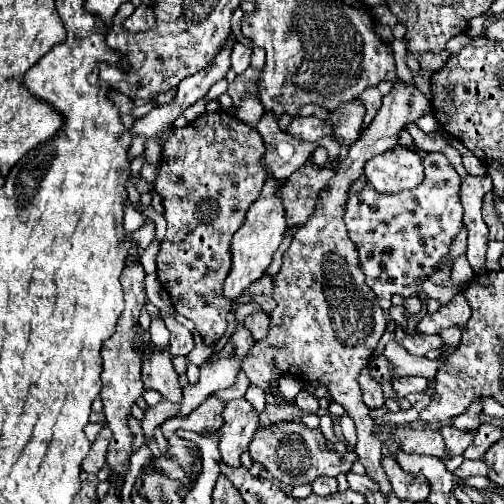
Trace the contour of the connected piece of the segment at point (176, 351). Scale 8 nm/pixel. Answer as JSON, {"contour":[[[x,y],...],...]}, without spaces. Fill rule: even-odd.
{"contour":[[[162,311],[159,312],[159,316],[162,320],[165,319],[165,325],[167,325],[170,332],[169,345],[171,345],[171,353],[173,355],[187,355],[195,347],[193,333],[185,329],[180,323],[177,323],[173,317],[163,315]]]}

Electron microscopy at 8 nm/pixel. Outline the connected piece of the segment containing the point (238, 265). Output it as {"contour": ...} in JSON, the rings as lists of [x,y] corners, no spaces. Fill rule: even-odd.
{"contour":[[[267,177],[265,185],[261,189],[261,195],[257,197],[257,201],[249,207],[249,211],[245,215],[245,223],[233,235],[233,241],[231,241],[233,267],[231,267],[231,271],[229,271],[229,275],[223,283],[223,297],[229,299],[229,301],[237,299],[257,277],[261,277],[269,269],[269,265],[273,261],[273,255],[275,255],[277,247],[281,245],[287,223],[285,223],[283,205],[275,197],[277,187],[279,187],[277,181],[273,181],[273,177]]]}

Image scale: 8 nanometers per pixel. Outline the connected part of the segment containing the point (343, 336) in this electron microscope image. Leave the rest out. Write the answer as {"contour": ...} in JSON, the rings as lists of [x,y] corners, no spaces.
{"contour":[[[395,83],[391,93],[383,97],[383,105],[377,111],[375,119],[363,131],[363,135],[351,145],[349,155],[343,159],[341,167],[335,171],[335,177],[329,183],[329,189],[321,195],[321,209],[317,209],[317,213],[313,213],[313,219],[309,219],[309,225],[303,225],[293,235],[293,241],[291,241],[289,249],[283,253],[283,265],[281,265],[281,271],[277,273],[277,289],[273,291],[273,299],[277,301],[277,307],[271,313],[269,335],[253,345],[253,349],[245,357],[245,363],[241,365],[241,369],[245,369],[245,373],[251,379],[251,383],[255,383],[257,387],[261,387],[265,391],[269,389],[269,381],[277,373],[279,375],[287,373],[287,375],[297,377],[303,383],[317,383],[317,385],[327,387],[331,399],[337,401],[339,405],[343,405],[347,415],[353,417],[353,421],[357,425],[357,447],[355,447],[355,453],[361,457],[361,463],[365,465],[367,477],[379,485],[379,491],[383,493],[385,499],[389,499],[391,485],[389,485],[387,475],[381,469],[383,443],[377,441],[377,437],[373,437],[373,425],[375,423],[369,417],[369,409],[367,409],[367,405],[361,399],[361,387],[359,387],[357,377],[367,367],[367,363],[369,363],[369,359],[371,359],[381,335],[385,333],[387,317],[385,317],[385,311],[379,307],[377,295],[365,283],[365,273],[361,271],[361,265],[359,265],[357,247],[349,239],[349,233],[347,233],[345,223],[343,223],[343,205],[347,201],[349,187],[353,185],[353,181],[357,181],[361,177],[365,163],[371,157],[393,149],[397,145],[397,141],[399,141],[401,129],[407,123],[413,123],[419,117],[423,117],[427,111],[429,111],[429,101],[425,99],[425,95],[417,87],[407,85],[407,83],[401,83],[401,85]]]}

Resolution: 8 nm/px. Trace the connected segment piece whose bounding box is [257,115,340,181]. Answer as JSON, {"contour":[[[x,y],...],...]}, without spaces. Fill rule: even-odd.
{"contour":[[[261,117],[257,131],[265,143],[265,155],[261,157],[261,165],[269,175],[277,181],[285,181],[291,173],[295,173],[317,147],[325,147],[330,153],[330,161],[340,154],[340,147],[333,134],[326,135],[318,141],[309,142],[295,139],[283,133],[275,121],[275,117]]]}

